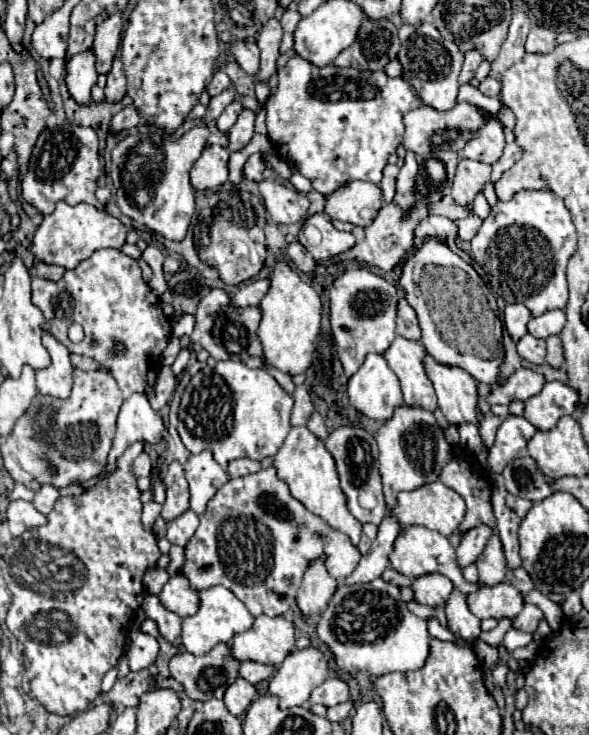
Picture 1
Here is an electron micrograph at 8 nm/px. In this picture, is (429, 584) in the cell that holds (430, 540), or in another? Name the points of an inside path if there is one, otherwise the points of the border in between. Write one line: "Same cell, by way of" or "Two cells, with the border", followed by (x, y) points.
Two cells, with the border (413, 580), (418, 579), (419, 576), (429, 575), (431, 572), (439, 573), (440, 575), (445, 575), (448, 579), (450, 579), (455, 589)

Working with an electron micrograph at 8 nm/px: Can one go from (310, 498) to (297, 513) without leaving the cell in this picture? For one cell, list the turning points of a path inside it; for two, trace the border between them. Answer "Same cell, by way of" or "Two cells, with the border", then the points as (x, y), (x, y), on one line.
Two cells, with the border (278, 475), (280, 479), (286, 481), (287, 486), (290, 488), (290, 493), (308, 511), (325, 519), (326, 523), (329, 523), (330, 527), (336, 530)

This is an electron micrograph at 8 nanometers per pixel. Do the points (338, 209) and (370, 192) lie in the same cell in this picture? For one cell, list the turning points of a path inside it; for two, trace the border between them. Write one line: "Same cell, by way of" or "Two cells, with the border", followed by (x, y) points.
Same cell, by way of (353, 201)

